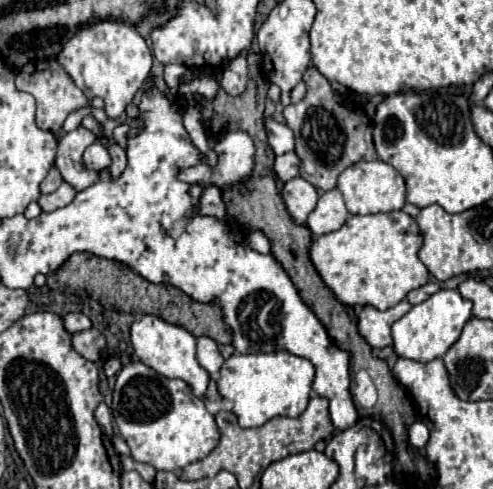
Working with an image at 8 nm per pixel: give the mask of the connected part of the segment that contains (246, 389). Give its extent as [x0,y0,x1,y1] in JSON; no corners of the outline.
[216,350,314,428]

